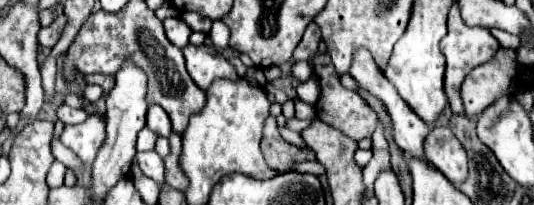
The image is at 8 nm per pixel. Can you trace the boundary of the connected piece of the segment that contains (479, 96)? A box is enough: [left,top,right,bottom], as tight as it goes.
[460,49,518,115]

